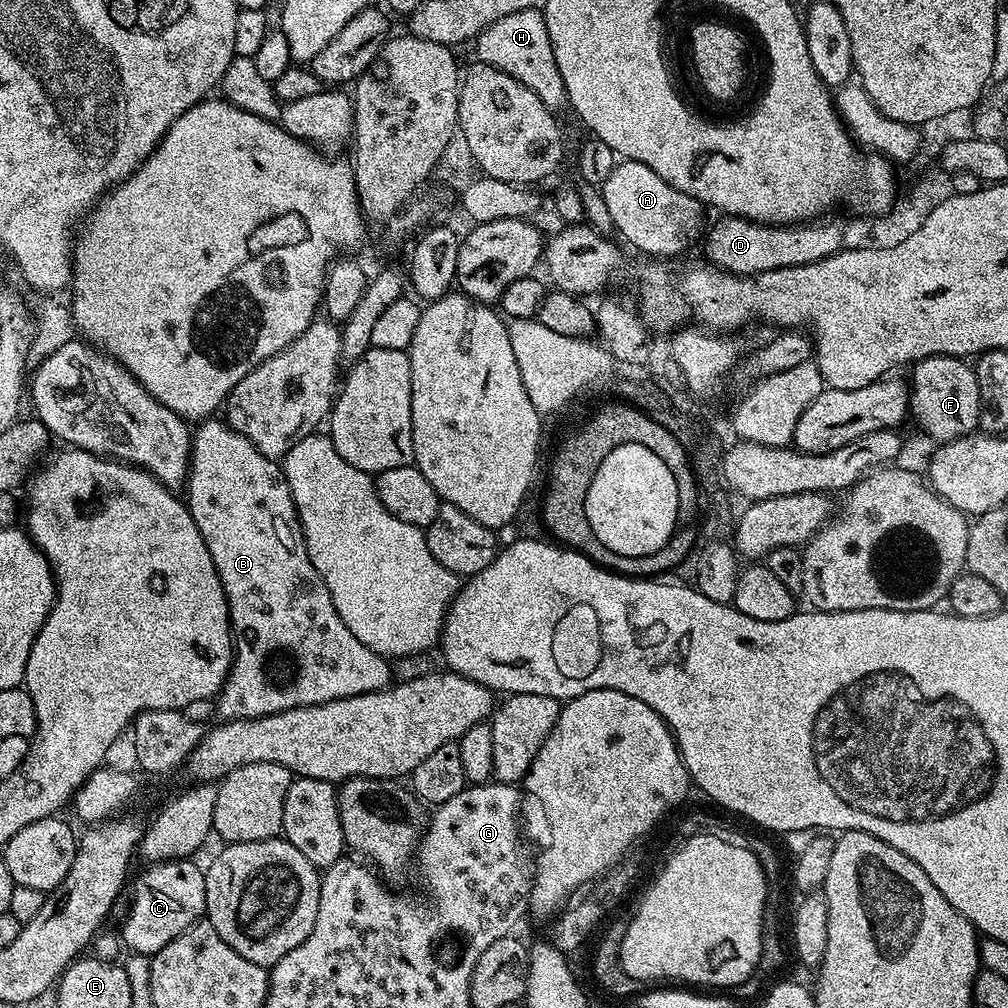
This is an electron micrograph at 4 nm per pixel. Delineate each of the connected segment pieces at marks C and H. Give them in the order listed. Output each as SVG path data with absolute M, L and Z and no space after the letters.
M195 859L164 860L160 864L145 867L145 872L136 880L136 889L132 892L132 909L124 920L124 944L133 953L147 956L156 955L162 946L166 946L174 938L178 938L197 923L205 915L206 882L204 881L205 869L196 865Z
M535 7L515 11L514 14L504 15L498 22L488 24L476 38L474 47L481 63L518 78L528 89L538 94L548 109L558 112L567 105L564 83L553 58L552 43L541 9Z

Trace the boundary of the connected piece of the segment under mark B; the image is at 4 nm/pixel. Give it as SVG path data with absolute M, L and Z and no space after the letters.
M209 418L195 429L192 436L192 462L188 466L188 479L186 481L186 503L194 522L198 526L198 534L202 534L202 542L206 542L206 550L210 550L210 558L218 570L218 578L224 587L224 593L228 599L228 619L232 622L234 633L234 655L232 658L232 669L228 672L228 679L224 687L218 693L215 701L216 708L220 711L219 719L225 720L249 720L250 718L262 718L270 714L278 714L282 710L301 708L302 706L314 706L325 704L338 698L350 698L367 692L377 692L380 688L389 687L394 680L394 668L385 657L370 650L370 646L362 646L350 630L346 630L346 622L338 614L334 606L334 598L330 598L330 590L326 590L326 582L314 570L310 562L308 548L304 544L304 531L300 528L300 517L296 515L296 503L292 500L288 480L284 477L281 465L271 456L263 456L242 434L238 434L223 419Z

